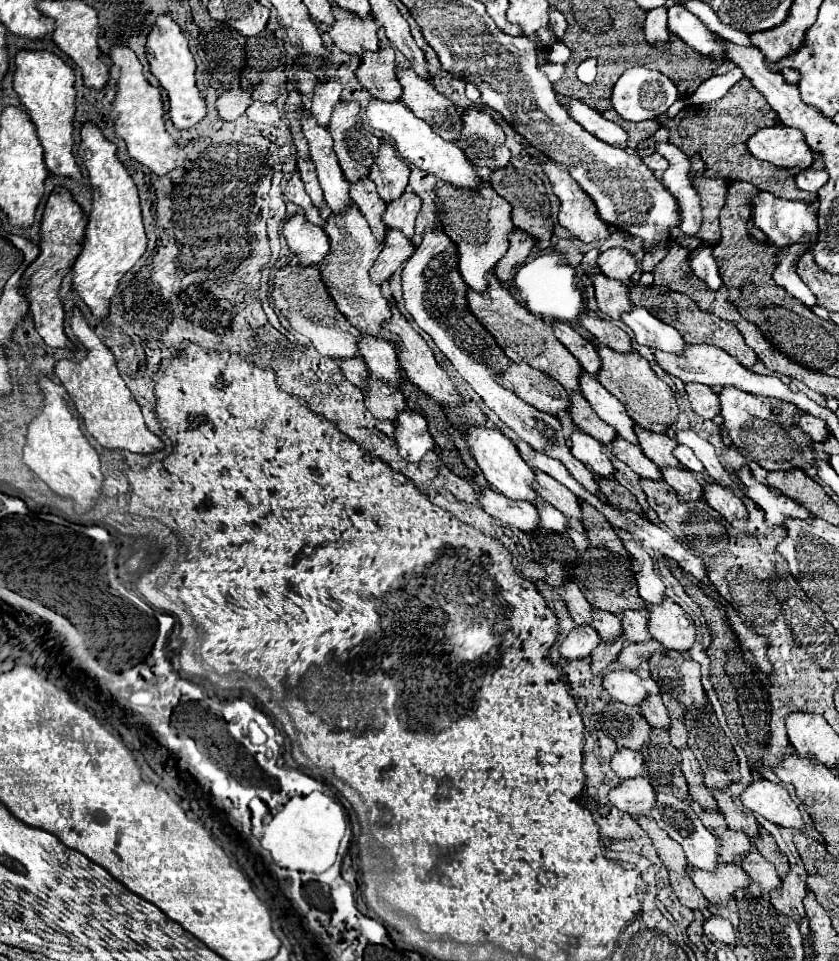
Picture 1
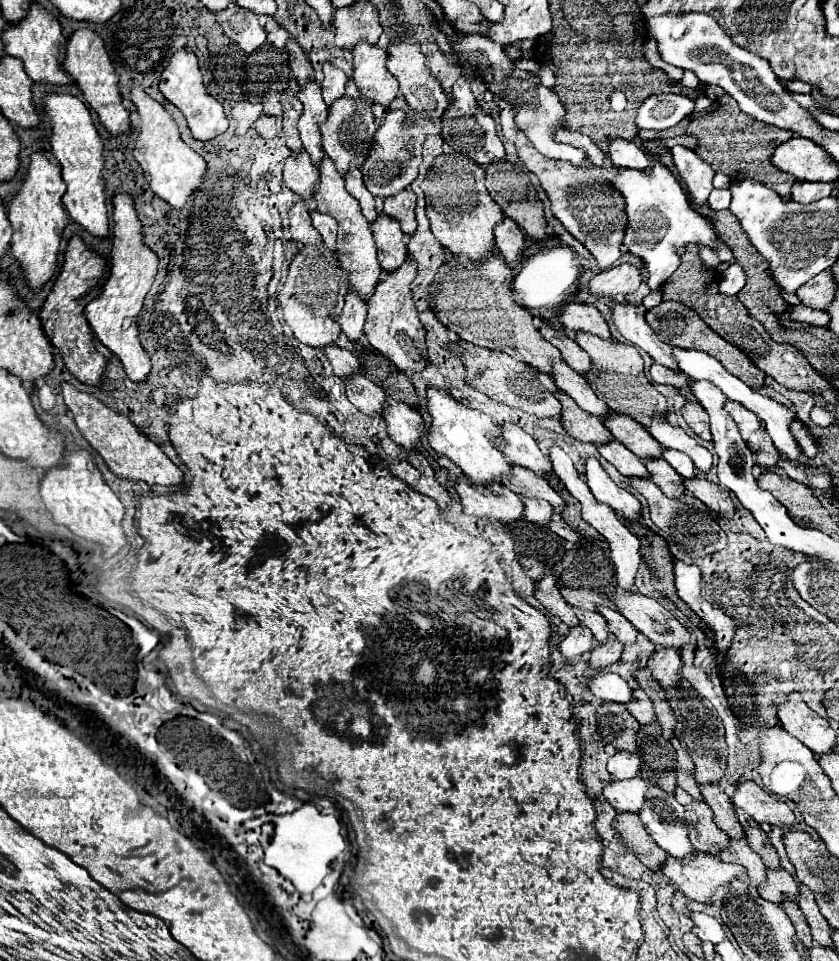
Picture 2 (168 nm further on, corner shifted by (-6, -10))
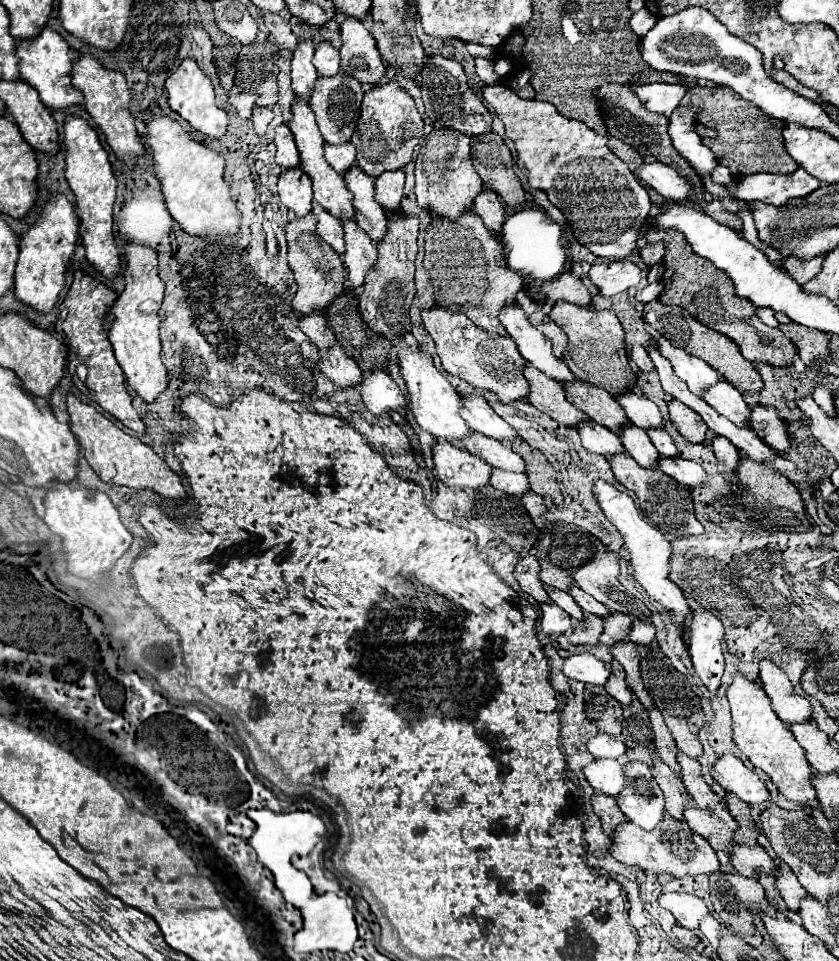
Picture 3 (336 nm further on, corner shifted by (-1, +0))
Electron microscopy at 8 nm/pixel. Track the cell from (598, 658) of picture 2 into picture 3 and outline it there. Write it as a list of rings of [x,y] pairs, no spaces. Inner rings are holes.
[[[584,613],[584,621],[580,621],[570,637],[576,643],[598,643],[598,637],[602,635],[602,619],[590,613]]]

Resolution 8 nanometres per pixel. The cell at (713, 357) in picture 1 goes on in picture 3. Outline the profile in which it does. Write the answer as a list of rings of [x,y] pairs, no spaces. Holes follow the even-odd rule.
[[[632,345],[632,347],[628,349],[628,359],[630,359],[632,363],[636,363],[636,367],[638,367],[640,371],[654,371],[654,365],[652,365],[650,355],[648,355],[648,351],[644,349],[644,345]]]

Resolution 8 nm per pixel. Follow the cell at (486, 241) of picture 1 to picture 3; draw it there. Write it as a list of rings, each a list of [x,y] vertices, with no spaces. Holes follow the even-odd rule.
[[[436,127],[422,139],[416,157],[414,185],[414,193],[420,207],[444,215],[448,219],[456,219],[462,211],[472,209],[472,201],[482,191],[482,187],[484,183],[478,177],[470,159],[470,139],[464,137],[464,133],[456,133],[456,129]]]

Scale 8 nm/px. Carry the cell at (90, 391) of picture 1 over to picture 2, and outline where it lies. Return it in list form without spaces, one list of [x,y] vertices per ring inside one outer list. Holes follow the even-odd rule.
[[[67,381],[61,383],[63,387],[63,399],[69,411],[75,417],[75,423],[81,431],[81,435],[91,443],[91,447],[105,459],[109,469],[125,479],[141,479],[149,485],[179,485],[183,479],[181,469],[149,439],[145,437],[129,419],[129,415],[117,413],[111,407],[107,407],[103,401],[99,401],[91,393],[81,393],[75,387],[71,387]]]

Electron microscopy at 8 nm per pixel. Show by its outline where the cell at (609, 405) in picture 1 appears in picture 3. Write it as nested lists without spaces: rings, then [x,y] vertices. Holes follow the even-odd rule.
[[[518,303],[508,305],[500,311],[500,325],[504,325],[510,339],[516,343],[520,355],[532,363],[536,369],[544,371],[556,381],[574,381],[572,371],[564,365],[562,359],[552,355],[552,345],[530,321],[524,309]]]

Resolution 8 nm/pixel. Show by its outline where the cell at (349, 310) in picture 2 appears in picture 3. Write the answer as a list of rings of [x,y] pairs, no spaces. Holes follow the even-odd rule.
[[[338,217],[344,227],[346,253],[342,261],[348,269],[348,287],[352,291],[360,291],[366,271],[376,263],[376,243],[348,217]]]

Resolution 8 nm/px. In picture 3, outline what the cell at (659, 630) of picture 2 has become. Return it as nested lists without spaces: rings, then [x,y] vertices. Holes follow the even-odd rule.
[[[596,551],[594,557],[582,565],[572,577],[576,585],[604,603],[608,609],[620,611],[628,617],[650,619],[650,611],[642,601],[632,597],[618,581],[618,555],[614,551]]]

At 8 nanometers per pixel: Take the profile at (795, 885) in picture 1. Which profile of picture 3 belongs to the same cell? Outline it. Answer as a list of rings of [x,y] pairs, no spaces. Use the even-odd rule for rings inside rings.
[[[734,845],[730,851],[730,863],[740,875],[752,879],[758,879],[760,873],[772,873],[776,869],[774,861],[760,845]]]

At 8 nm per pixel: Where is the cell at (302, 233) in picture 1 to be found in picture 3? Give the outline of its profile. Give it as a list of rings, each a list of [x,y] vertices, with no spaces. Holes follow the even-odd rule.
[[[286,169],[278,177],[278,193],[280,201],[290,209],[292,215],[304,217],[312,209],[312,181],[300,169]]]

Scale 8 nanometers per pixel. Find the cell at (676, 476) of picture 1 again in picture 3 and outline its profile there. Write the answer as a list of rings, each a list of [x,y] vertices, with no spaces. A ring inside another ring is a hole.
[[[626,425],[626,427],[620,431],[618,437],[620,437],[624,449],[632,455],[632,459],[634,459],[638,465],[648,467],[648,469],[658,467],[658,457],[660,457],[660,453],[656,453],[656,447],[652,445],[652,441],[650,441],[650,437],[646,435],[644,429],[634,427],[634,425]]]

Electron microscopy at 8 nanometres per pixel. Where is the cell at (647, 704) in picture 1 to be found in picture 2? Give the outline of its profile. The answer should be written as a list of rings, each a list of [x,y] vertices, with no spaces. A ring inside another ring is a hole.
[[[635,689],[633,691],[633,699],[631,703],[627,705],[629,713],[641,723],[641,725],[649,725],[653,721],[657,721],[655,717],[655,711],[653,711],[653,701],[645,695],[643,689]]]

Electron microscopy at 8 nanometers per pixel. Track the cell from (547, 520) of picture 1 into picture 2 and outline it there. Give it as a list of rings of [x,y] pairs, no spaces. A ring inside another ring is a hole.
[[[523,499],[523,503],[525,503],[525,519],[527,521],[541,525],[541,527],[549,525],[549,519],[553,515],[553,509],[549,503],[545,503],[541,499]]]

